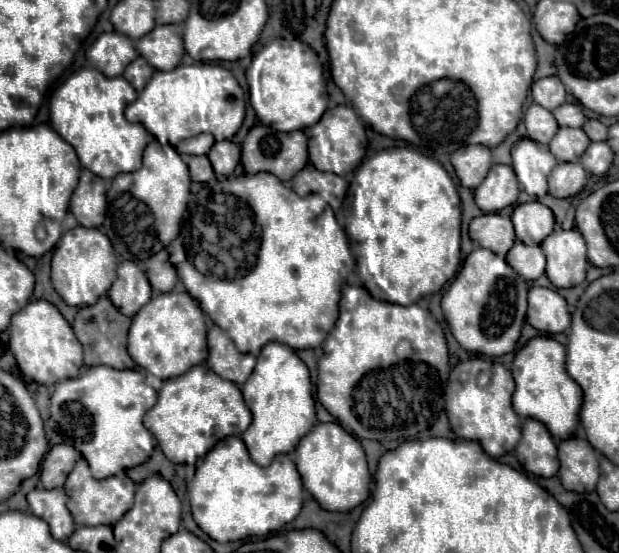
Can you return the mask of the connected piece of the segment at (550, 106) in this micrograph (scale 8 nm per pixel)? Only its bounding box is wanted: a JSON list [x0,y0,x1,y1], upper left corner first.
[532,76,566,110]

